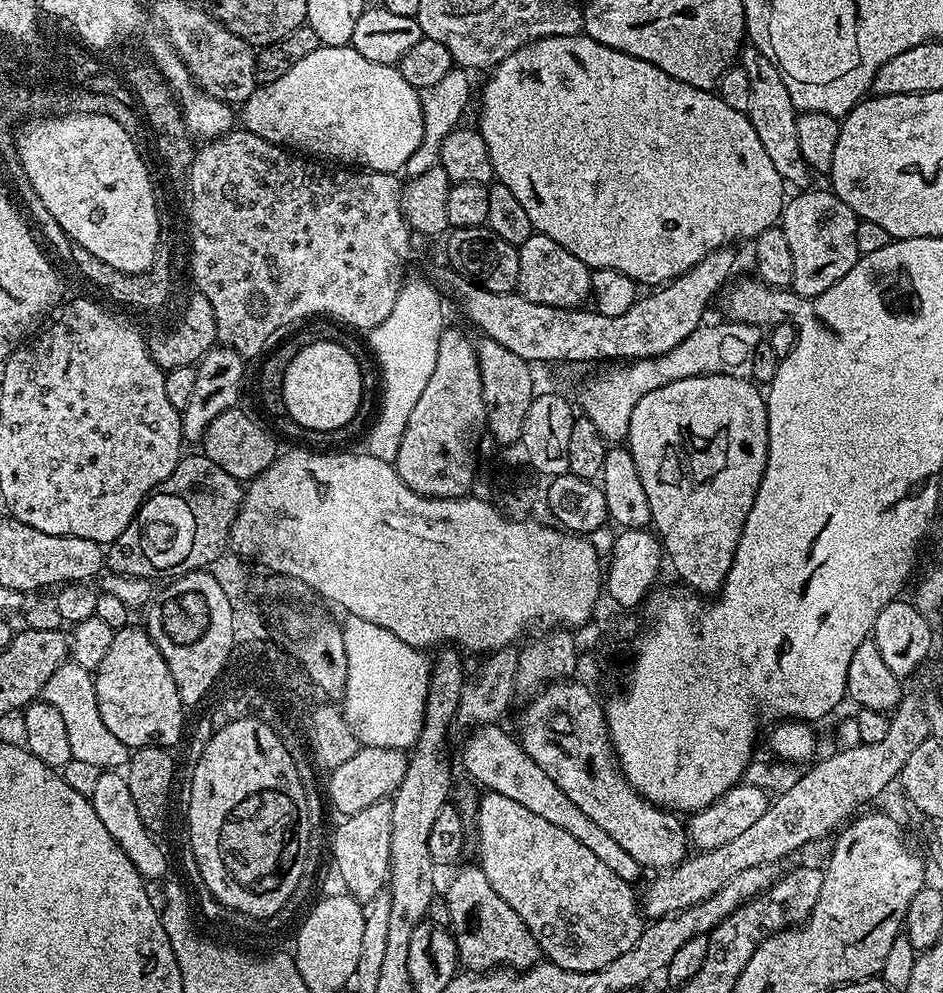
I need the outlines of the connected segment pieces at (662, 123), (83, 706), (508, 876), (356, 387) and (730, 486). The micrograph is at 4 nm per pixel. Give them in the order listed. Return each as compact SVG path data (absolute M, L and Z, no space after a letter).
M577 34L574 36L547 36L541 40L533 40L530 44L523 46L516 52L510 53L506 59L501 60L495 65L494 73L490 84L486 88L486 96L484 98L484 114L478 131L480 137L486 142L486 146L490 150L490 160L492 162L492 170L495 179L501 184L505 184L510 190L510 194L514 194L514 198L518 198L518 203L526 210L526 214L530 218L533 229L539 235L554 238L554 242L558 242L558 246L562 246L566 250L570 250L570 254L574 254L581 262L588 265L589 269L612 268L616 272L620 272L623 276L629 276L637 285L652 284L648 286L663 286L676 277L686 274L694 266L698 266L711 253L727 249L732 246L735 240L748 240L761 236L766 229L773 227L777 223L778 214L783 213L786 203L786 195L784 196L784 188L786 189L786 181L780 177L778 170L774 170L774 162L770 162L770 158L766 154L766 149L762 147L762 142L758 142L758 134L754 134L754 126L749 124L745 113L734 110L730 106L726 106L726 102L722 102L722 98L717 96L715 91L707 88L695 88L686 82L682 82L678 78L674 78L670 74L666 74L662 70L658 70L658 66L654 66L650 62L646 62L642 58L634 58L625 52L619 52L616 48L611 48L605 44L600 44L596 40L591 40L587 34Z
M66 662L61 668L54 670L54 674L50 674L50 682L46 682L42 698L43 701L57 707L58 713L62 714L66 733L69 734L72 759L78 762L90 762L101 770L116 770L127 765L130 749L107 729L107 724L103 721L98 708L93 673L78 667L77 664Z
M492 808L492 816L474 820L474 830L480 843L478 863L494 877L495 895L504 896L503 903L522 918L529 937L540 943L545 952L543 955L553 964L566 971L592 972L602 969L635 946L642 931L642 921L632 897L633 885L614 874L573 835L546 822L531 810L520 812L520 808L512 808L512 812L504 812L504 816Z
M318 341L312 346L305 346L294 354L294 362L286 366L284 379L284 412L286 416L300 423L310 431L326 431L335 434L344 428L356 416L360 403L364 400L364 382L366 376L360 372L360 366L350 350L344 349L334 341Z
M714 374L713 376L690 376L670 382L658 390L650 390L650 394L646 394L634 406L630 414L626 447L634 458L638 478L642 478L642 490L646 490L646 502L650 502L651 523L663 543L663 551L667 559L669 561L672 559L672 568L677 572L675 575L685 581L704 582L704 584L712 582L723 588L724 579L728 577L744 523L750 514L750 506L754 506L754 498L758 494L758 486L762 482L764 467L768 461L768 406L765 393L751 379L743 376Z

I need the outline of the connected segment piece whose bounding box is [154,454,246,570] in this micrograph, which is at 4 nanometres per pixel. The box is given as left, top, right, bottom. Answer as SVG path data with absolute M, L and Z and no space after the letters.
M185 455L174 466L170 478L162 481L154 491L156 498L158 495L176 498L188 508L188 542L180 538L180 544L186 550L186 564L193 570L204 570L212 566L208 564L214 563L223 554L224 548L226 552L229 547L233 524L246 493L241 481L226 474L222 466L215 464L206 455Z

